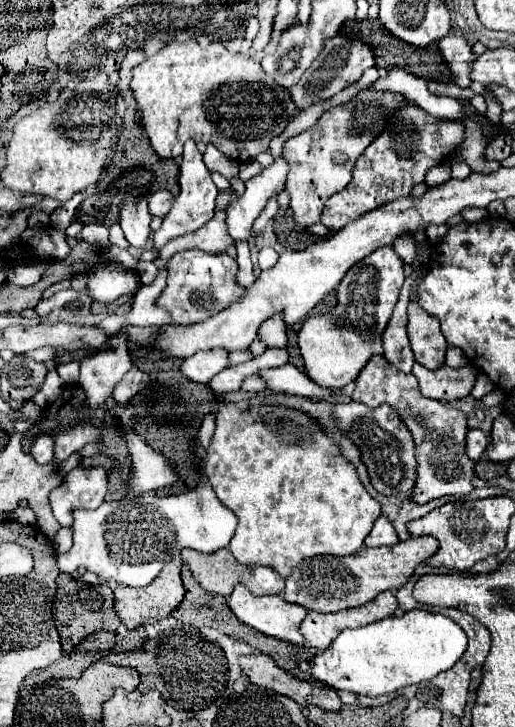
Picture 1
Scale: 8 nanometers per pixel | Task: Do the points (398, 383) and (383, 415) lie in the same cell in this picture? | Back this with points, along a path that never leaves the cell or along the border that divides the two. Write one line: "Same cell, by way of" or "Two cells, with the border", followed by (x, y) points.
Two cells, with the border (352, 400), (372, 408), (377, 408), (383, 403), (389, 404), (393, 409), (396, 409), (401, 419), (404, 420), (405, 425), (408, 425), (415, 440)

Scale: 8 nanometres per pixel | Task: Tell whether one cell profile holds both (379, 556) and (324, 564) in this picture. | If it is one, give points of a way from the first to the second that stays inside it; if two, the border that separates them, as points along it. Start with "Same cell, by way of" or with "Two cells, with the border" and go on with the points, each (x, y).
Same cell, by way of (353, 563)

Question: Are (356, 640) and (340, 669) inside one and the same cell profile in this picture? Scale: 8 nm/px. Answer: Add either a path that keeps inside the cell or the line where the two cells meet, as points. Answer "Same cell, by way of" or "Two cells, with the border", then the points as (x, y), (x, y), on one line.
Same cell, by way of (346, 655)

